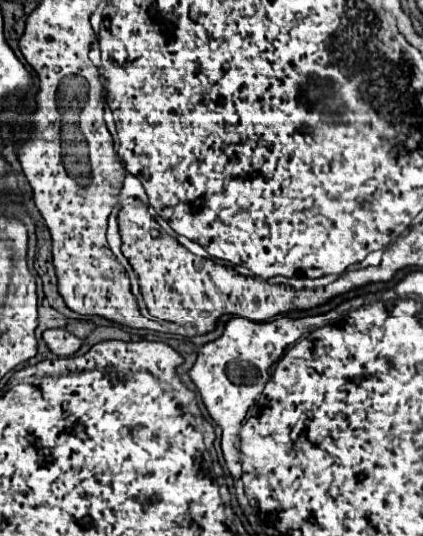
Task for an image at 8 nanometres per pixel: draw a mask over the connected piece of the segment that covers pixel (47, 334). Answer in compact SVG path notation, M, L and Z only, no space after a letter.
M55 328L55 330L45 330L43 332L43 340L45 344L49 346L49 350L57 356L71 356L79 350L81 346L81 340L77 336L73 336L71 332L67 330L61 330L61 328Z

